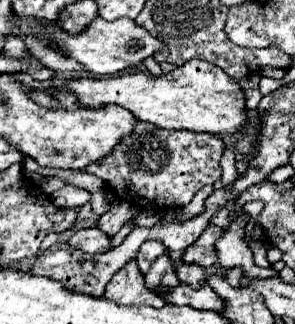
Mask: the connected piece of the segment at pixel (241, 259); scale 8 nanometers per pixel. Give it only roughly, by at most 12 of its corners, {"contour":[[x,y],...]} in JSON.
{"contour":[[234,216],[216,242],[214,268],[240,266],[248,278],[276,275],[258,268],[244,240],[248,216]]}

